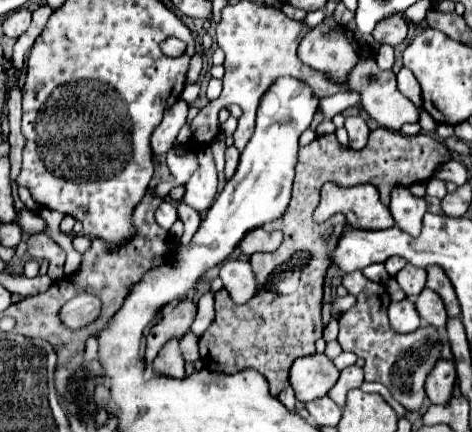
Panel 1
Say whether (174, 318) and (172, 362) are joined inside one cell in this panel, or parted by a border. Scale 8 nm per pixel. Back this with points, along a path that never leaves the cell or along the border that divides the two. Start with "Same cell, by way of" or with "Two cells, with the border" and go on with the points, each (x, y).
Two cells, with the border (151, 369), (153, 361), (157, 358), (158, 352), (167, 343), (169, 343), (170, 340), (178, 340)

